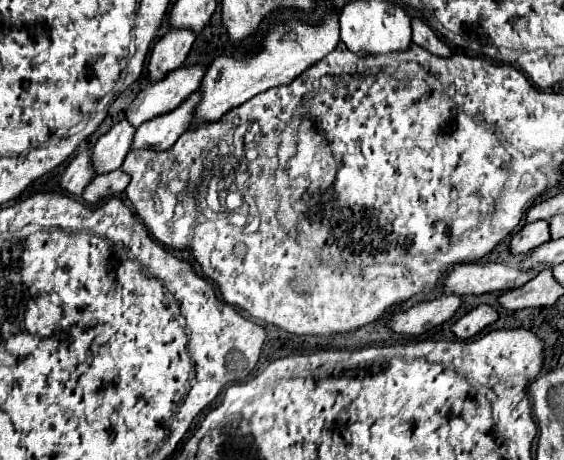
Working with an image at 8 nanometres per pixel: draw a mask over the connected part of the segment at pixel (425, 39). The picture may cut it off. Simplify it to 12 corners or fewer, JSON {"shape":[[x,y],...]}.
{"shape":[[418,17],[412,43],[446,57],[452,49]]}

